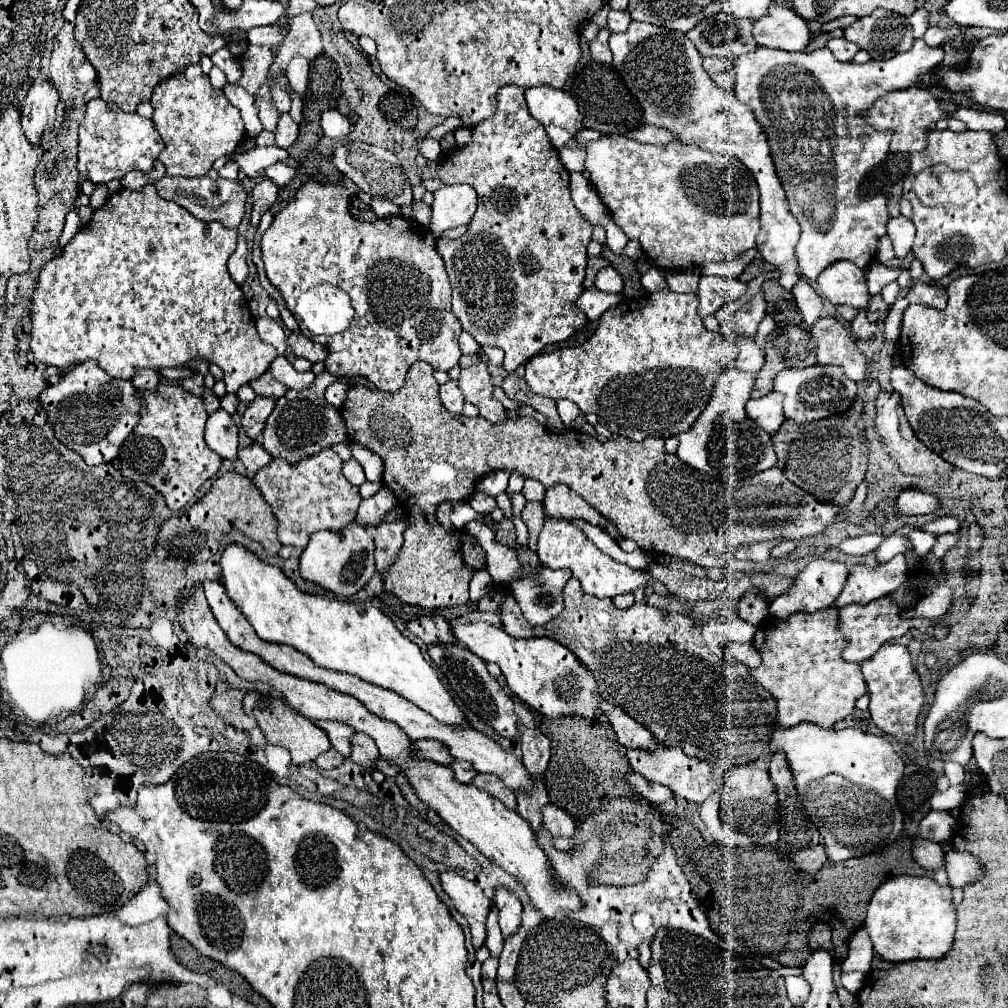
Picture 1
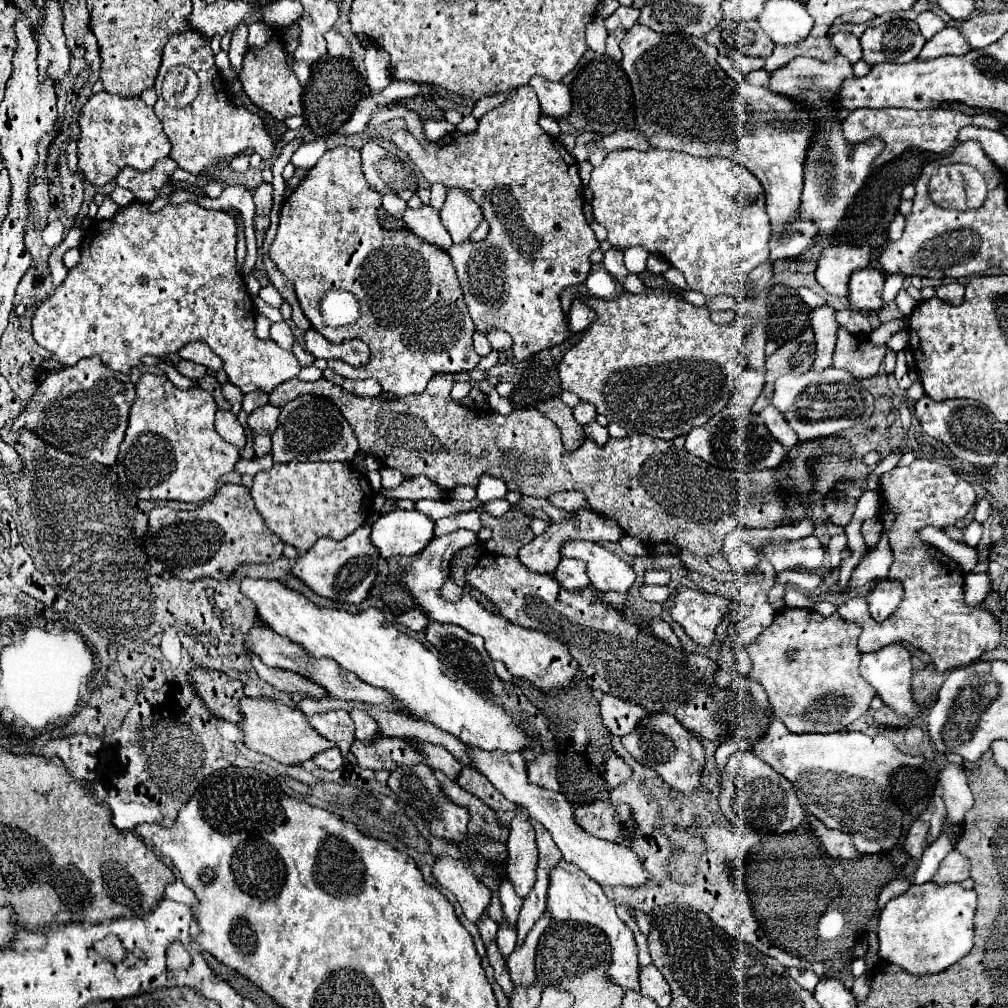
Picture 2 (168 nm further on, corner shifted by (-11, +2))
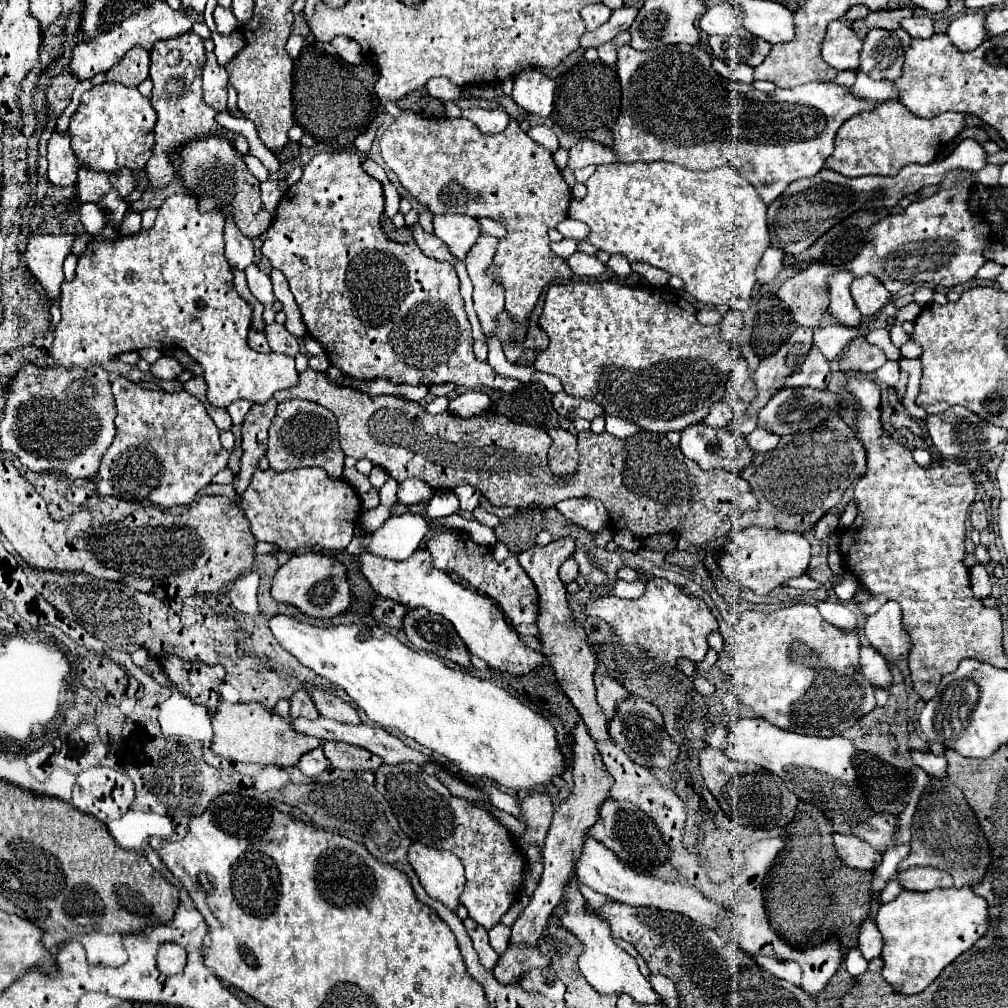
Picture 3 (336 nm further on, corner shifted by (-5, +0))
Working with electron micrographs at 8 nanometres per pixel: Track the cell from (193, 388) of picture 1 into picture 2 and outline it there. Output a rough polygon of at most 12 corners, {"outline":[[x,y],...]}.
{"outline":[[180,360],[174,364],[182,376],[190,380],[198,380],[206,374],[206,368]]}

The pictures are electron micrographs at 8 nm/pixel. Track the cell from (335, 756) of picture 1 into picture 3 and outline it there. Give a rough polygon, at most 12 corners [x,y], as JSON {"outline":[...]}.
{"outline":[[322,748],[306,752],[298,768],[306,776],[318,776],[328,768]]}

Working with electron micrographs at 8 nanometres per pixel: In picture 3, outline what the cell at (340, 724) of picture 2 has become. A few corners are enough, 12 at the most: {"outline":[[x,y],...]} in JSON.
{"outline":[[298,690],[290,718],[320,718],[314,700],[306,690]]}

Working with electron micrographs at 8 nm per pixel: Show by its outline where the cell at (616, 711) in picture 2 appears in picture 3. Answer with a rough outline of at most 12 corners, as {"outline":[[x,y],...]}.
{"outline":[[594,674],[596,702],[614,718],[628,690],[604,674]]}

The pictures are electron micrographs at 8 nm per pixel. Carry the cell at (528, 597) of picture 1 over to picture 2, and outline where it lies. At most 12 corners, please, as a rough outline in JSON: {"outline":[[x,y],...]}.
{"outline":[[562,558],[554,578],[570,592],[590,584],[584,562]]}

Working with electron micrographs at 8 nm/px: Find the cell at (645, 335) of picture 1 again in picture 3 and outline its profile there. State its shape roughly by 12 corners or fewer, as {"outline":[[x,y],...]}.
{"outline":[[554,284],[534,368],[646,432],[706,418],[738,344],[654,288]]}

